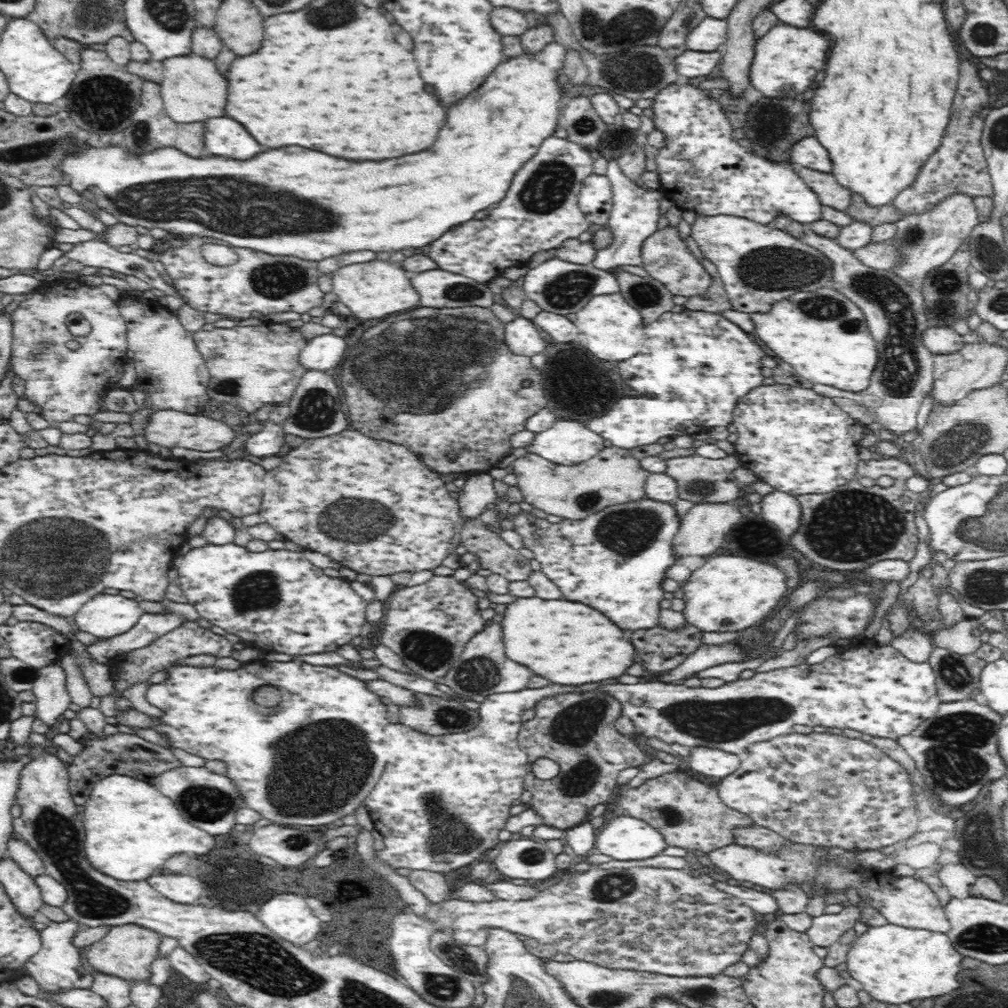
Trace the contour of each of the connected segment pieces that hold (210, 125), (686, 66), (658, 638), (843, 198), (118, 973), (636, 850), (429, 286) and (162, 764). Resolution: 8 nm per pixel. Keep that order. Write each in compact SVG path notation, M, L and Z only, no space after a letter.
M218 116L205 122L204 148L207 154L218 154L226 158L248 160L264 148L246 132L242 124L232 118Z
M686 49L682 54L674 57L674 66L682 79L689 80L696 78L696 76L704 77L716 68L716 64L720 62L722 55L722 49L712 52L698 52Z
M686 622L685 629L670 631L655 627L635 630L630 634L643 668L653 673L666 673L682 664L702 643L702 631Z
M792 163L796 174L818 195L820 203L838 211L845 211L851 204L851 192L842 187L831 172L815 171Z
M137 924L110 927L104 938L83 949L85 964L91 971L122 978L129 983L149 980L150 968L157 958L161 935Z
M618 816L598 830L595 847L616 860L644 860L661 854L667 844L662 833L644 820Z
M441 269L418 272L410 282L420 294L420 306L428 308L490 308L495 303L487 283L478 283Z
M128 733L108 734L105 739L92 740L89 738L82 743L84 749L73 756L67 766L68 789L76 805L85 805L95 783L111 774L124 774L138 780L151 781L153 777L157 777L162 772L181 765L180 760L172 755L170 746L162 748L162 746L156 746L152 742L146 742L138 736Z

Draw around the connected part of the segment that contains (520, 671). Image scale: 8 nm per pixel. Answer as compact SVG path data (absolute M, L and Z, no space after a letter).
M496 622L485 626L482 632L471 637L465 644L462 654L455 660L454 666L438 682L449 686L460 698L474 699L476 695L488 697L494 694L520 692L527 689L530 678L532 672L526 666L506 656L502 626Z

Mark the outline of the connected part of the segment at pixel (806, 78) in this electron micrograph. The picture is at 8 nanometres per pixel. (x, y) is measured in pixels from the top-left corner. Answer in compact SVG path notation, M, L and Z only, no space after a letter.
M782 23L774 25L755 44L754 58L748 70L748 81L764 97L783 97L785 94L802 93L818 82L814 78L818 72L824 70L830 48L832 38L824 36L811 26L796 28L794 25Z

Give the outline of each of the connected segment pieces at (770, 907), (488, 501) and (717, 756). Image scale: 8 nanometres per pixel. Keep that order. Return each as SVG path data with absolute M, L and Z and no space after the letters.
M719 877L716 885L722 892L730 893L732 896L737 896L738 900L749 905L751 909L754 909L754 912L759 912L760 915L774 917L780 914L776 900L767 890L733 886Z
M488 473L472 474L462 486L457 501L462 518L474 518L493 506L497 500L494 478Z
M696 747L690 750L690 769L709 777L723 779L738 770L741 756L723 752L716 748Z

